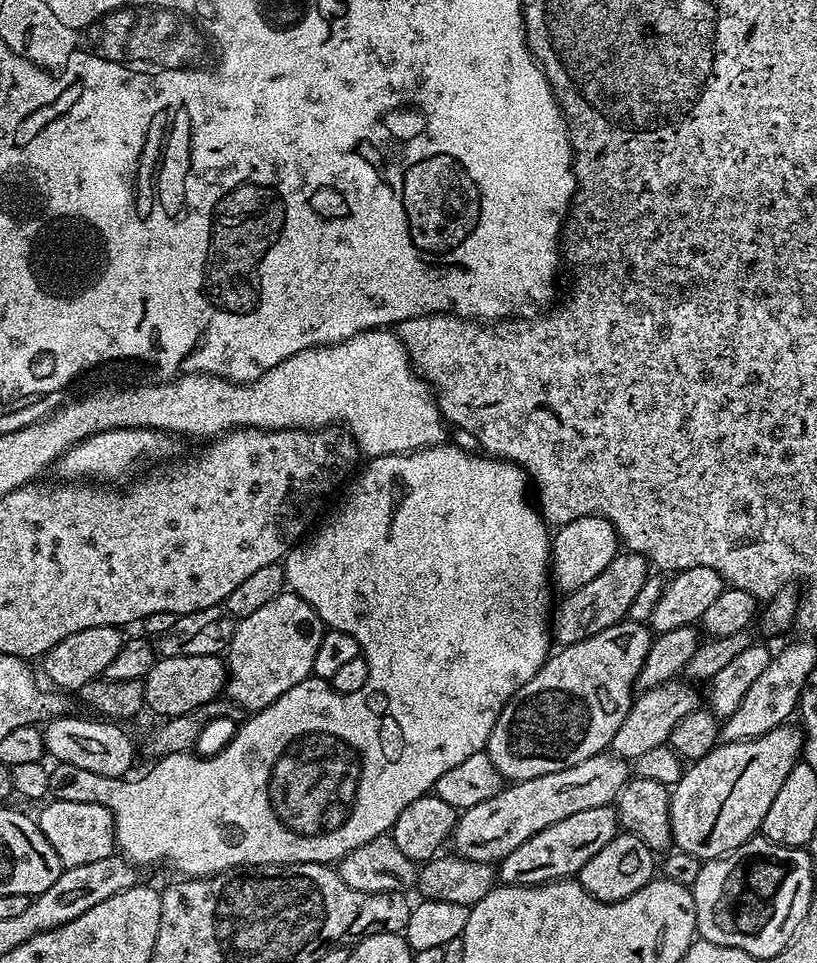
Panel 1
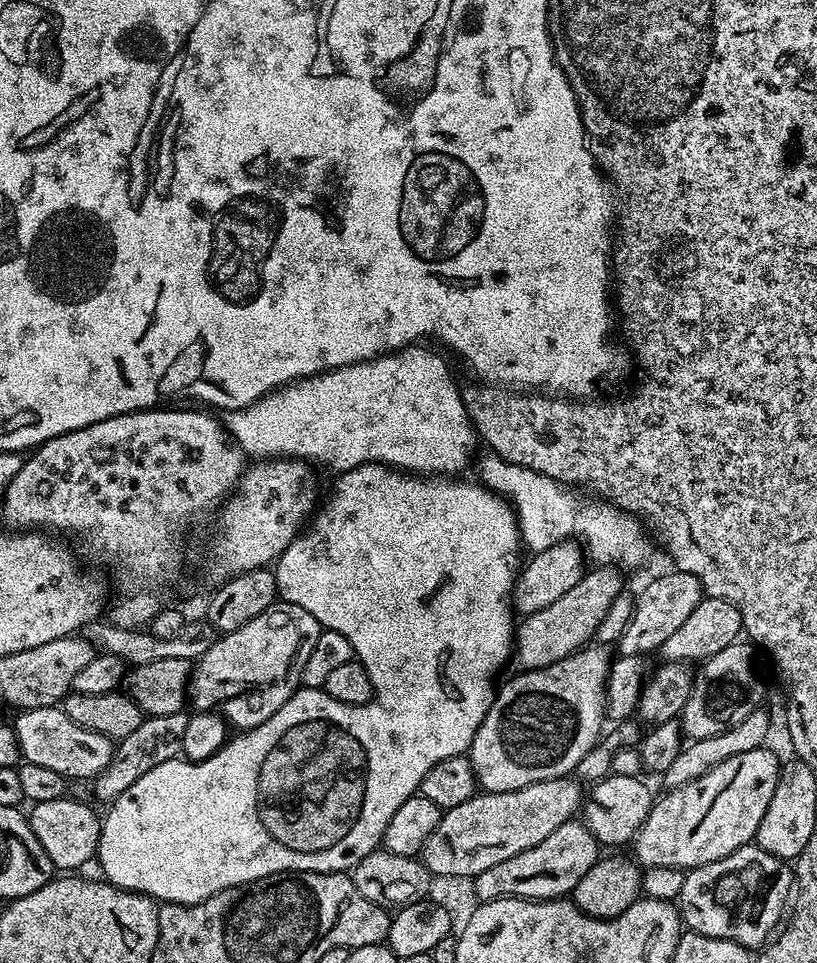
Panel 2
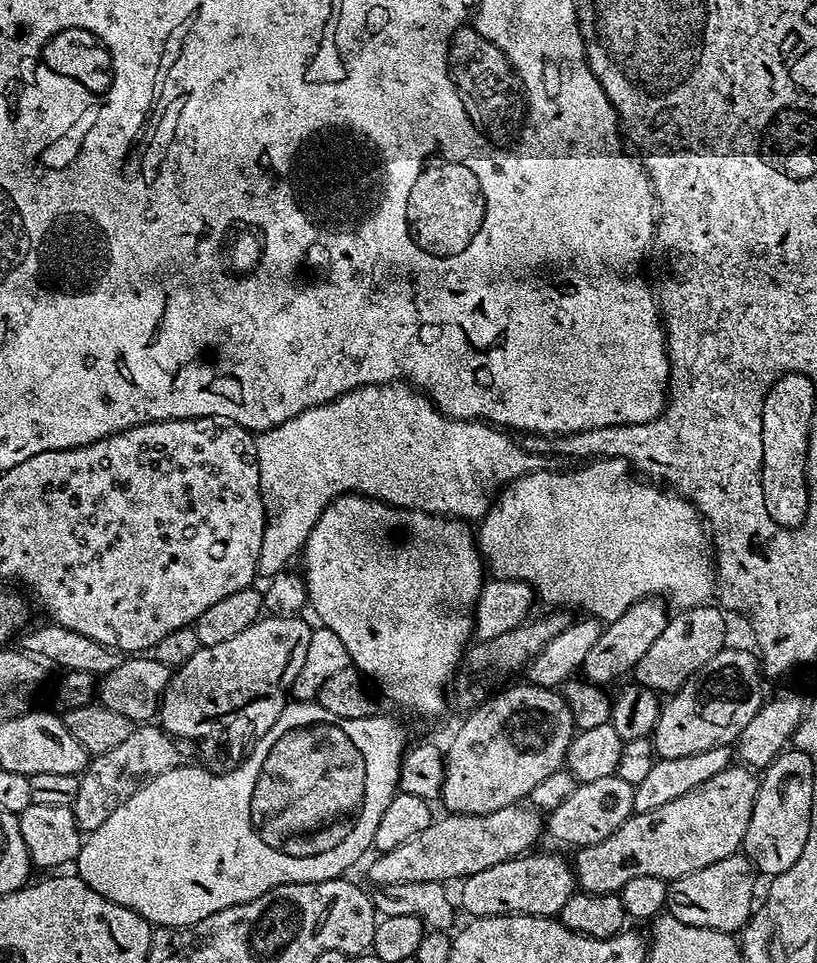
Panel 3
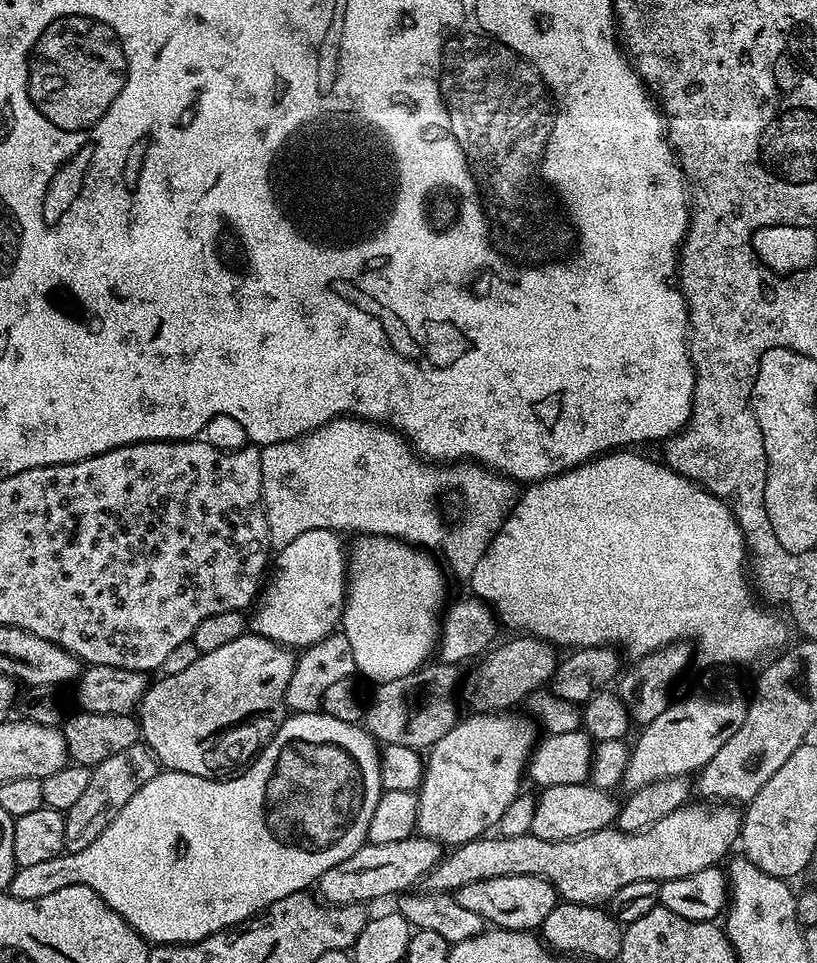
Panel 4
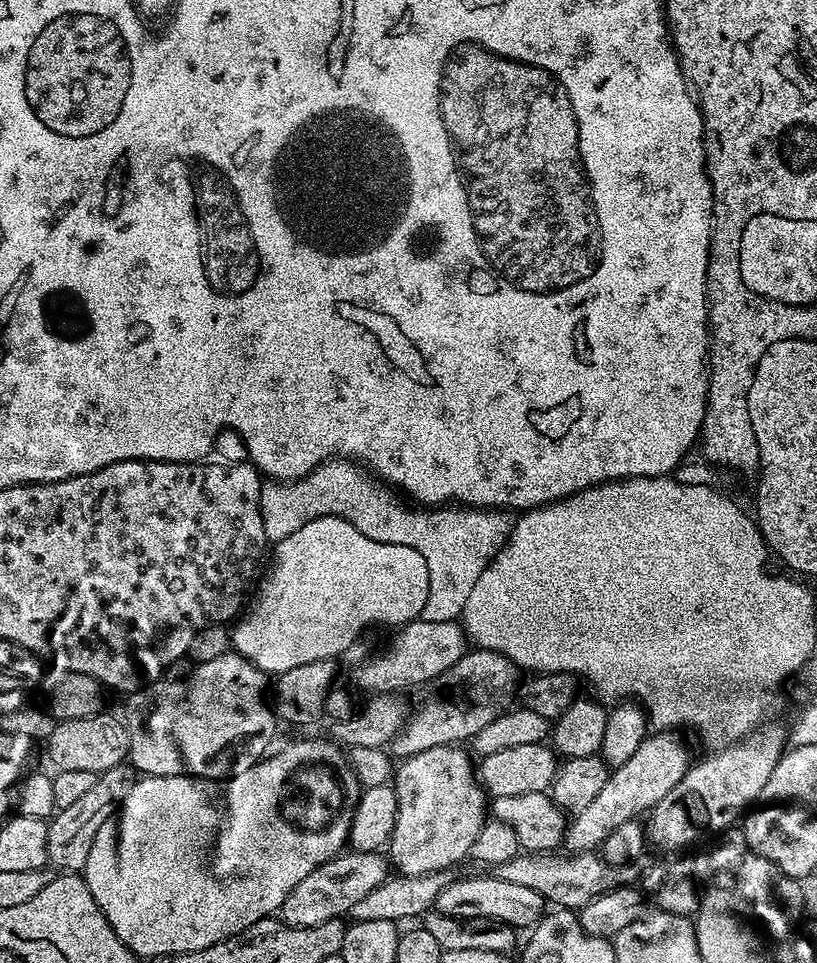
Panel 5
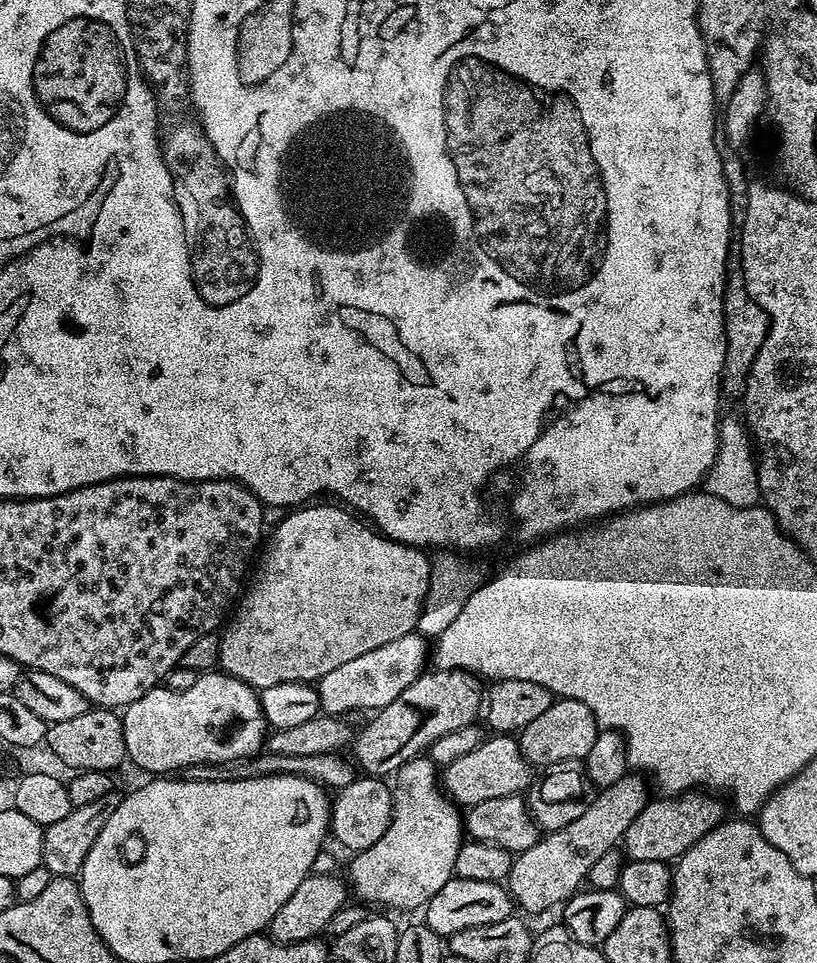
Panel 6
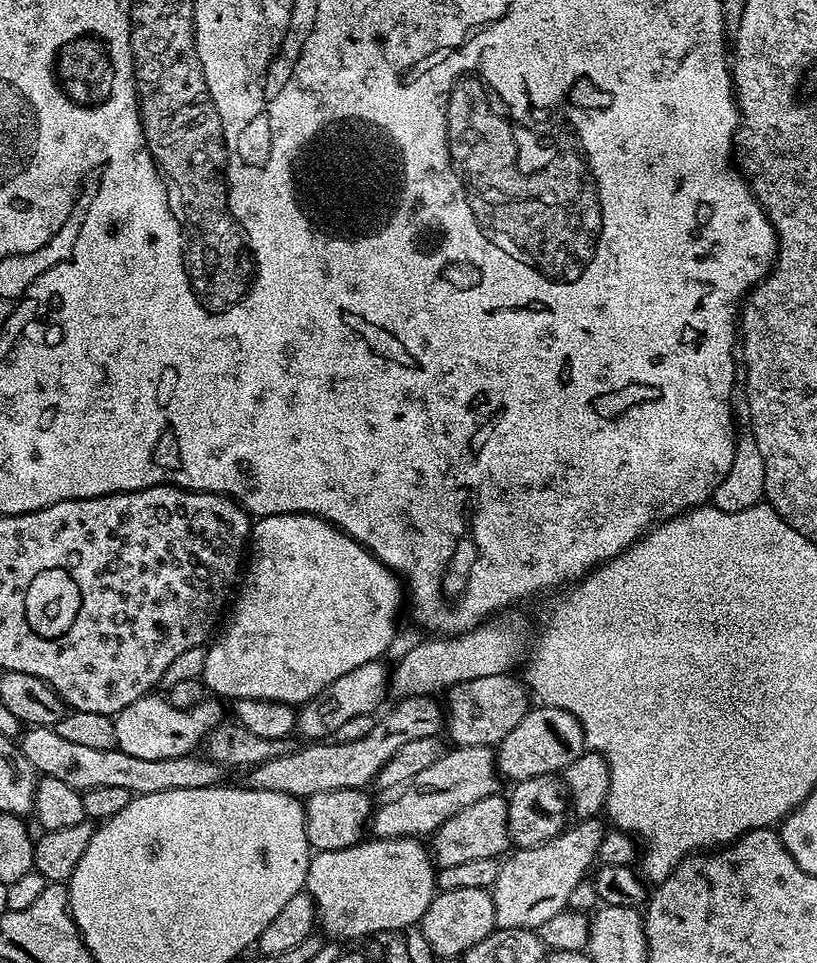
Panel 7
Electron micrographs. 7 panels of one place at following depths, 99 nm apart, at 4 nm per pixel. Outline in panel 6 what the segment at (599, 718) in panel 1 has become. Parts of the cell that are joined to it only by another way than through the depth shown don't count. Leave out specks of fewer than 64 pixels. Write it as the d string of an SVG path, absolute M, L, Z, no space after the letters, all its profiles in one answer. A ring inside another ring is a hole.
M421 754L408 760L394 773L394 787L392 788L392 821L386 830L386 834L382 834L382 838L378 838L378 842L374 842L374 846L370 846L366 850L355 853L351 857L352 861L348 864L347 883L350 885L350 892L357 901L363 902L365 905L381 904L381 909L392 910L388 908L416 908L423 909L425 904L430 902L430 898L434 898L434 894L438 894L438 890L442 890L442 886L446 886L446 882L454 879L454 858L458 858L458 850L460 845L466 840L466 824L462 819L462 812L459 807L446 795L443 787L438 783L438 768L428 759L427 755Z

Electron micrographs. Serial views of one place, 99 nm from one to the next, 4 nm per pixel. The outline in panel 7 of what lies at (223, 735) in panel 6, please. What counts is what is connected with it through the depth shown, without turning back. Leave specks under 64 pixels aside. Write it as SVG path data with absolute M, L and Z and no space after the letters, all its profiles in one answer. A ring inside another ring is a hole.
M149 694L130 702L117 712L112 725L116 735L116 747L134 758L178 758L197 751L210 734L220 727L226 716L226 708L216 698L205 698L193 708L176 709L163 695Z

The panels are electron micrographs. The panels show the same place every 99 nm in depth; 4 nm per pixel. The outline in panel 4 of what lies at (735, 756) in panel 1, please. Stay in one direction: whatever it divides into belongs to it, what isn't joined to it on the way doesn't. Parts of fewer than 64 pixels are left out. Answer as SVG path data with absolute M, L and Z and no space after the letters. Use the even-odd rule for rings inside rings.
M720 802L715 806L705 806L703 803L685 803L683 807L666 815L661 821L654 822L641 832L621 832L619 828L603 828L597 832L591 832L585 836L576 836L572 840L543 840L531 834L527 836L500 836L496 840L481 838L471 840L465 844L455 845L452 852L443 855L430 870L430 874L424 877L422 884L429 893L446 892L455 894L462 886L470 886L470 882L482 882L486 878L502 878L514 874L526 874L537 876L554 886L557 897L561 901L570 904L595 904L607 905L613 901L620 888L629 886L632 882L654 880L663 882L682 878L690 874L698 874L698 870L715 868L721 862L720 859L731 850L732 844L737 843L740 835L742 816L739 811L735 812L733 805L728 802Z

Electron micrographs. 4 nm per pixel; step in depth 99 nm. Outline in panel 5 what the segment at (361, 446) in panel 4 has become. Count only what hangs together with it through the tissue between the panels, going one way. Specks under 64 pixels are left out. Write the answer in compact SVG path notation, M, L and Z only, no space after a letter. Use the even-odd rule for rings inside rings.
M333 458L325 460L301 480L269 479L261 483L262 526L268 541L275 545L282 542L282 538L290 538L290 534L306 526L306 522L314 522L314 518L338 516L358 526L362 534L375 541L410 546L426 558L426 567L430 569L430 594L426 594L423 619L430 622L459 621L482 570L490 566L498 550L502 550L510 538L513 513L499 508L485 510L471 506L407 508L399 498L387 483L381 482L357 461Z

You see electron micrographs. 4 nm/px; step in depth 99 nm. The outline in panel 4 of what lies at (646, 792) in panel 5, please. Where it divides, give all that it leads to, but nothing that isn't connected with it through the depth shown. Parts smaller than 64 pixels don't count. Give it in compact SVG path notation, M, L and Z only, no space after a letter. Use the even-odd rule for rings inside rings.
M728 674L722 675L718 680L707 684L698 692L682 699L680 702L669 703L669 706L662 714L658 714L656 720L644 726L636 740L636 745L631 745L628 754L628 765L624 771L622 781L623 787L628 790L635 790L640 787L650 786L651 783L663 781L678 776L685 776L697 773L704 768L706 762L718 754L723 743L727 741L745 721L745 714L748 713L749 699L740 688L739 682Z

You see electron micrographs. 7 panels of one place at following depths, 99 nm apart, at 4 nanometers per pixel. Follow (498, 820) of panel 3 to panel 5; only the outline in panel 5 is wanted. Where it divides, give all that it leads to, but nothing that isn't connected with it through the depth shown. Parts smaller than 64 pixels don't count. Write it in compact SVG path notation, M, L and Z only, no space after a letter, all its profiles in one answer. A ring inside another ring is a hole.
M345 851L332 860L327 860L322 866L310 870L280 907L279 915L285 924L295 928L306 926L322 926L322 922L339 920L347 917L355 906L366 894L379 884L387 880L390 875L390 860L387 855L380 852Z

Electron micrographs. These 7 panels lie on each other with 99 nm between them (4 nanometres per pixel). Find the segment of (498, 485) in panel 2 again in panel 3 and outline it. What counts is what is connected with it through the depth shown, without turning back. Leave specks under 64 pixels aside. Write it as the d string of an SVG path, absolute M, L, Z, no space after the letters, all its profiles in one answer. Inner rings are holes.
M616 457L596 458L585 464L588 464L585 468L576 466L570 472L526 472L508 487L500 489L498 499L478 524L478 547L491 575L506 580L525 580L527 584L532 585L539 599L541 596L546 603L552 604L548 606L563 606L568 610L581 608L584 611L581 613L601 622L611 622L622 618L622 614L626 614L631 604L645 600L647 596L663 594L672 604L673 602L680 604L676 606L681 609L696 608L700 604L709 603L717 591L718 581L713 565L710 563L710 536L694 505L689 500L685 500L683 496L677 496L655 483L645 482L639 475L634 474L634 469L627 460Z

